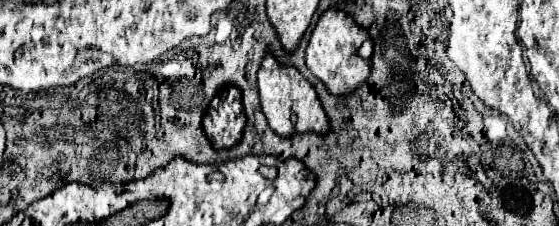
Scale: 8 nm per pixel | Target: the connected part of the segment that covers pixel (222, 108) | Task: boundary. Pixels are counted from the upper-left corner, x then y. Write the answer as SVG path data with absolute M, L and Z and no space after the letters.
M235 87L221 89L203 117L203 131L211 141L211 147L231 149L241 141L245 125L247 121L241 105L241 91Z

